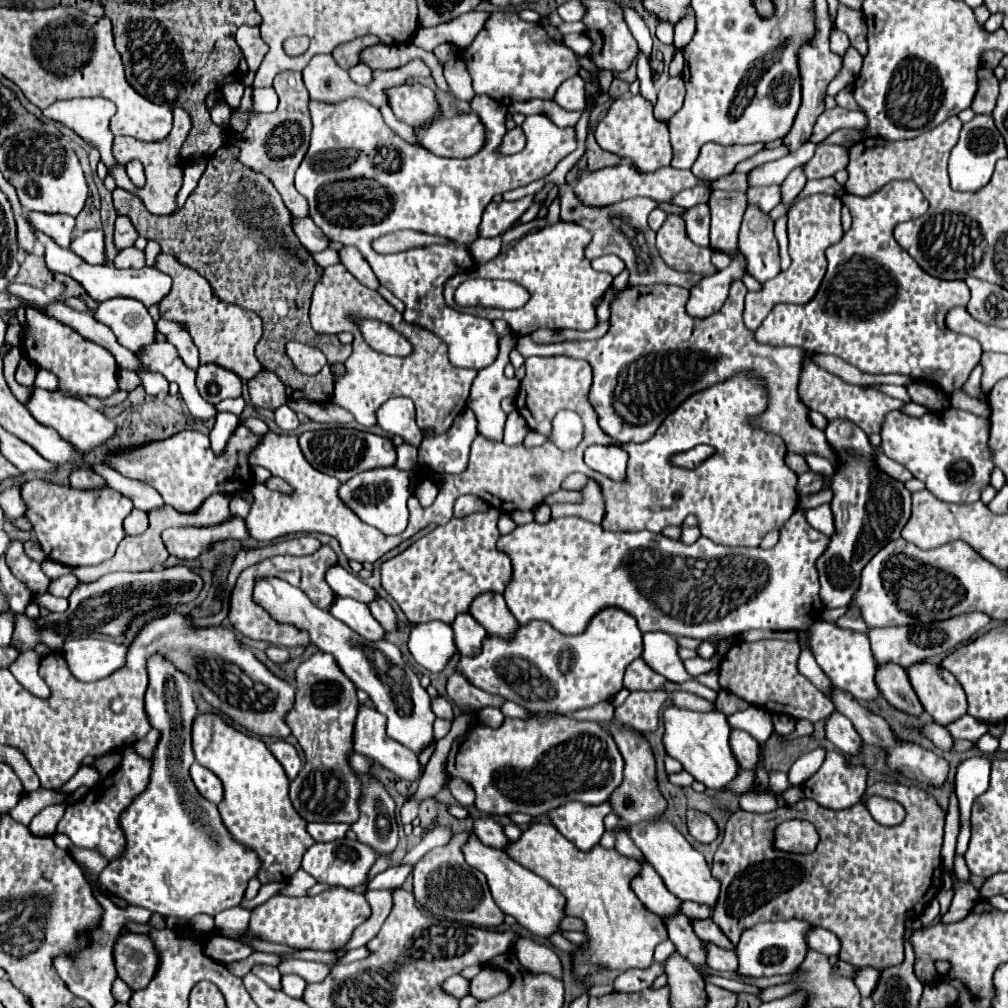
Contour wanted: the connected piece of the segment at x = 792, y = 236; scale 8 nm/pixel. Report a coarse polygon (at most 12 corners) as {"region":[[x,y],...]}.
{"region":[[812,195],[788,211],[792,265],[768,281],[768,307],[746,307],[758,329],[778,303],[808,303],[824,251],[844,235],[842,201]]}

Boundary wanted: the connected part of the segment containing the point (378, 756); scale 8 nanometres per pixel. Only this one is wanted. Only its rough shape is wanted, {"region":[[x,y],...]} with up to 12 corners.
{"region":[[360,705],[354,751],[406,781],[418,781],[418,755],[386,735],[386,719]]}

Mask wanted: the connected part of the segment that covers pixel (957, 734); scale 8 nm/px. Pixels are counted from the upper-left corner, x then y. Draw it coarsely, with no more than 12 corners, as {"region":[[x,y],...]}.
{"region":[[970,715],[946,725],[954,739],[976,743],[988,725]]}

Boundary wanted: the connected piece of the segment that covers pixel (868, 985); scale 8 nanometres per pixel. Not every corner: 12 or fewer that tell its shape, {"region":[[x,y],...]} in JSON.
{"region":[[870,967],[854,971],[862,997],[870,997],[878,975]]}

